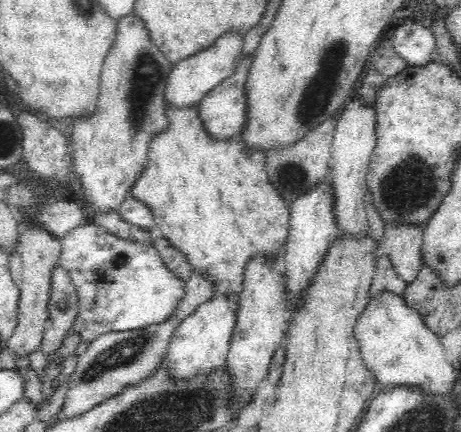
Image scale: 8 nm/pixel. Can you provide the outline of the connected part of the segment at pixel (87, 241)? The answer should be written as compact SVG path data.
M87 221L60 238L60 242L62 251L58 265L69 274L78 297L77 319L72 331L67 334L79 332L83 341L91 343L107 332L133 331L159 325L175 313L177 305L185 297L186 281L165 266L157 248L151 243L117 237L104 227Z

